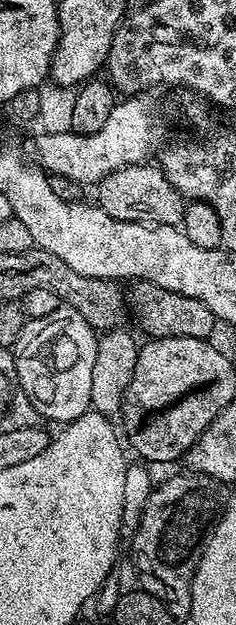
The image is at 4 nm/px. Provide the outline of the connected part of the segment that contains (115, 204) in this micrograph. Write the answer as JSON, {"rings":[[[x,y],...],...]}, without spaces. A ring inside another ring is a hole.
{"rings":[[[152,162],[136,163],[123,169],[115,169],[115,173],[107,173],[95,184],[97,191],[96,206],[107,213],[107,217],[115,217],[119,221],[132,223],[167,223],[180,224],[185,212],[186,200],[173,188],[171,181],[162,173],[160,166]]]}

